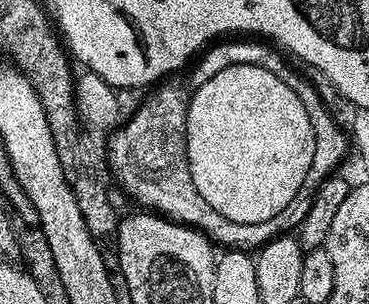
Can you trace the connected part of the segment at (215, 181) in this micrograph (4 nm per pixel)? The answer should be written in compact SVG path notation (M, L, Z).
M233 64L220 74L212 74L203 85L195 87L186 111L186 145L192 182L204 194L204 202L232 222L264 222L272 214L280 214L288 202L296 198L312 154L316 154L316 138L304 102L296 98L296 90L280 82L276 74L260 66Z

